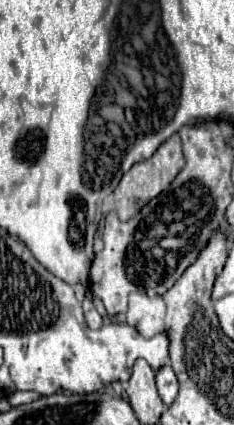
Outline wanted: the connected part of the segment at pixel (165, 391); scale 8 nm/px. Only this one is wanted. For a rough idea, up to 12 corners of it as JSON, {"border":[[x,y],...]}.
{"border":[[168,364],[156,372],[162,402],[170,406],[178,394],[178,380]]}

